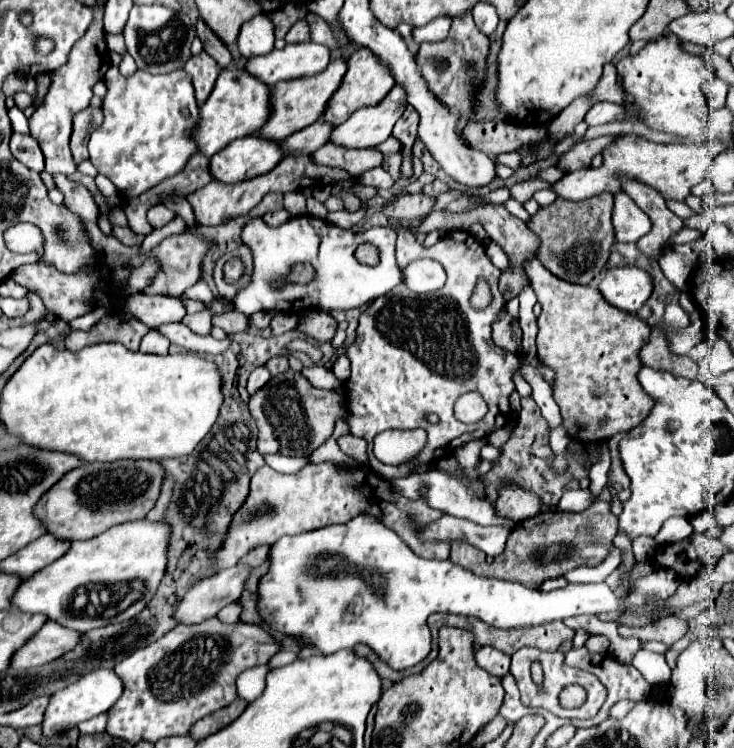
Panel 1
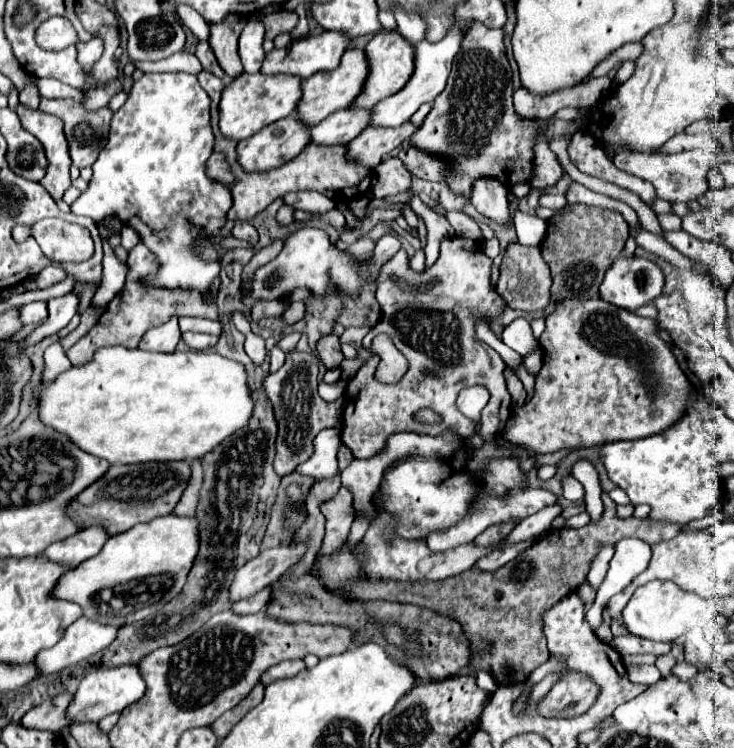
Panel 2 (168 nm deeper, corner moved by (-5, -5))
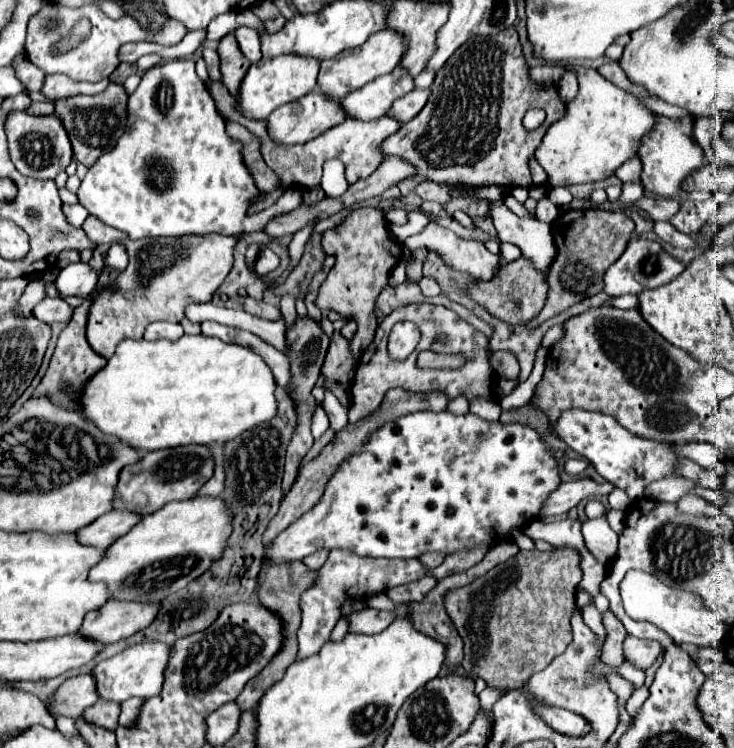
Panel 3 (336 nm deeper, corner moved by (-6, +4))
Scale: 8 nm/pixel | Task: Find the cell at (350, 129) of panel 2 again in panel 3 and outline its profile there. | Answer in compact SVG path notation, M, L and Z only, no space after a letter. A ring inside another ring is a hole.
M397 66L389 74L383 74L369 82L367 86L347 94L341 100L347 116L373 120L385 116L391 110L391 104L415 88L413 78L403 72L403 66Z

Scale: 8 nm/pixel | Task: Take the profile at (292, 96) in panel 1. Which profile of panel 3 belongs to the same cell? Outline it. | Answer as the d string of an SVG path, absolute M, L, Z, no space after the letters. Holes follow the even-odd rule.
M381 30L377 34L373 34L363 46L357 46L355 50L345 50L343 54L337 54L335 58L327 58L321 62L321 70L319 70L319 86L321 92L327 94L329 98L341 100L345 98L349 92L363 88L367 82L375 80L377 76L383 76L387 72L391 72L403 58L403 54L407 52L407 38L395 30Z

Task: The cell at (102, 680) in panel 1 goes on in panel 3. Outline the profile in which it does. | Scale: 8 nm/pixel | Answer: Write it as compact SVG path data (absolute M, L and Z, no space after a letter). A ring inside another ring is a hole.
M143 642L135 644L121 654L115 654L113 658L107 658L99 662L93 668L93 678L97 680L97 692L105 700L115 700L115 702L125 702L133 696L139 698L151 698L157 696L159 690L163 688L163 672L167 668L167 658L171 654L171 646L163 642Z

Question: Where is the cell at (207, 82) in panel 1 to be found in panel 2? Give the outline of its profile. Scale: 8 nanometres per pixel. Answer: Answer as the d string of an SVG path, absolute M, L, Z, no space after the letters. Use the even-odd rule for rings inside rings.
M200 71L198 81L210 97L210 125L212 125L212 131L214 131L214 137L216 137L213 152L224 155L224 159L230 165L230 171L234 175L234 183L226 185L230 189L232 197L234 197L234 203L230 207L230 213L226 213L226 219L230 219L230 221L250 221L254 215L264 211L272 201L276 201L276 199L280 199L280 197L284 197L286 193L292 193L292 191L320 191L330 199L344 199L344 201L356 199L354 195L364 195L366 191L370 191L370 187L374 183L372 171L368 171L362 165L346 161L344 159L344 151L346 151L344 145L322 147L322 145L310 143L298 157L294 157L294 161L290 161L290 163L286 163L278 169L272 169L272 171L266 171L266 173L246 173L246 171L242 171L242 167L236 163L236 141L232 143L230 139L226 139L218 126L218 105L224 85L210 71Z

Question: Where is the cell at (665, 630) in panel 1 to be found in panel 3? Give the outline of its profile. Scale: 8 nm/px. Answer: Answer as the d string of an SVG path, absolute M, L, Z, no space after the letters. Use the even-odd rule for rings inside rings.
M627 636L623 642L623 658L625 662L631 662L635 668L647 670L659 654L661 646L655 640L639 640L635 636Z

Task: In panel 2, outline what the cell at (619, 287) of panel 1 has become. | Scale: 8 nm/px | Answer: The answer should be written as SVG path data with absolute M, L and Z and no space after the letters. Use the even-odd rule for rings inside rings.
M618 257L606 271L600 285L600 297L616 307L636 311L662 295L664 273L660 267L642 257Z

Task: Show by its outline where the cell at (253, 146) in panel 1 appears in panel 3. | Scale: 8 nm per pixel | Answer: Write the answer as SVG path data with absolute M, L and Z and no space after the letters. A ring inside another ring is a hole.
M313 90L311 94L303 96L301 100L295 100L295 102L289 102L289 104L277 108L267 118L267 122L269 122L269 136L275 142L279 142L279 144L305 144L305 142L317 138L319 134L323 134L325 130L329 130L331 126L337 126L345 118L347 118L347 112L341 108L339 100L333 100L319 90Z

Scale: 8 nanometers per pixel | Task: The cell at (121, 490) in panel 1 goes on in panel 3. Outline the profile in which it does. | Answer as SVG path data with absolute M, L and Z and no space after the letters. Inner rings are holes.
M179 446L147 452L137 464L123 468L113 506L115 510L153 514L173 500L193 498L199 488L213 476L213 470L215 460L209 446Z

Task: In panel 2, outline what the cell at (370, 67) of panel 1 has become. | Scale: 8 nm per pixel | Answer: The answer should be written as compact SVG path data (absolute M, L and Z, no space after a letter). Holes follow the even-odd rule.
M380 31L366 45L364 53L366 53L366 59L368 59L368 77L366 77L366 83L364 83L360 95L352 101L350 107L372 109L378 101L398 93L408 83L408 79L412 75L412 69L414 69L414 47L398 33Z

